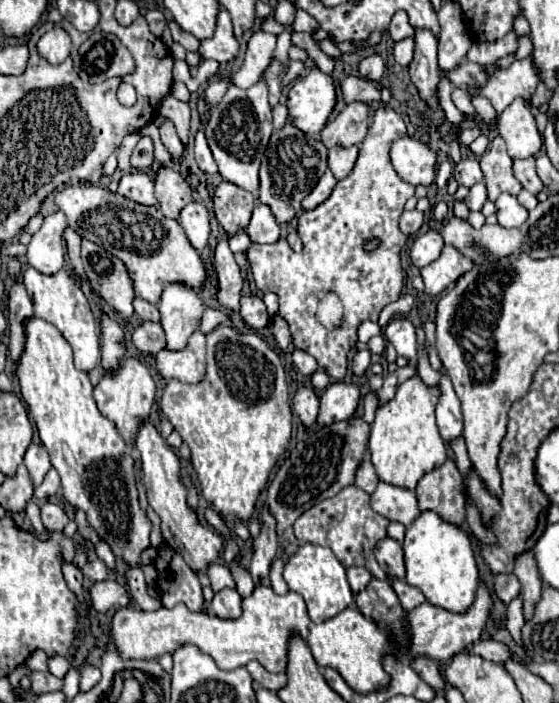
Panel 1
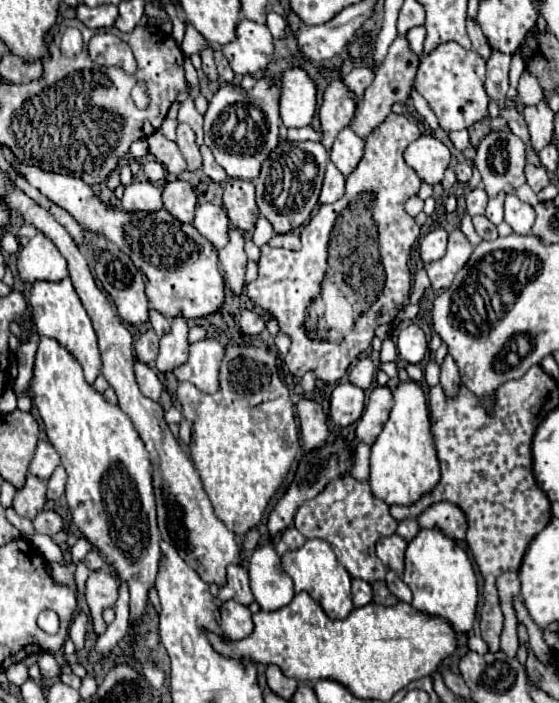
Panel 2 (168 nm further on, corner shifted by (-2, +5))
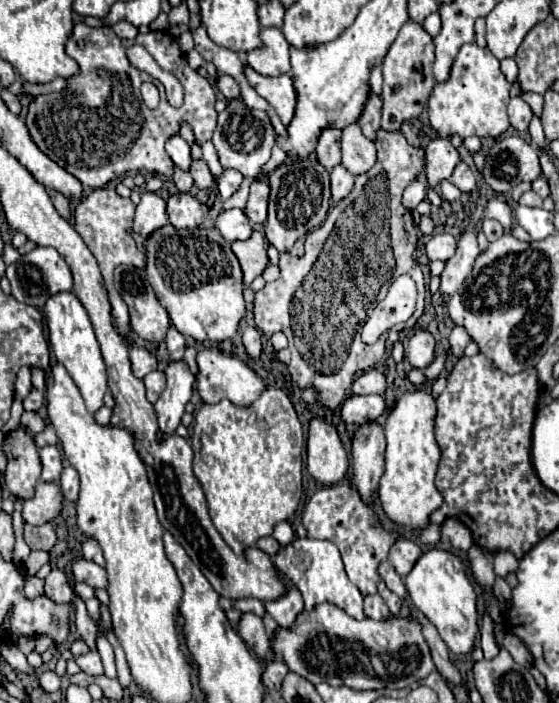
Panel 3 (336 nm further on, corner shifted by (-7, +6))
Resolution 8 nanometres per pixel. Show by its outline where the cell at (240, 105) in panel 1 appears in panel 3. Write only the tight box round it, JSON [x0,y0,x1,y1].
[212,99,276,179]

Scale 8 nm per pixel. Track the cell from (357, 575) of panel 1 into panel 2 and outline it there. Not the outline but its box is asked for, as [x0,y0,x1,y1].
[353,578,373,608]

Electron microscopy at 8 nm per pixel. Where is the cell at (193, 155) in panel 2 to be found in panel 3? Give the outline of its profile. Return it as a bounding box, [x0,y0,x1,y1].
[190,159,214,189]

